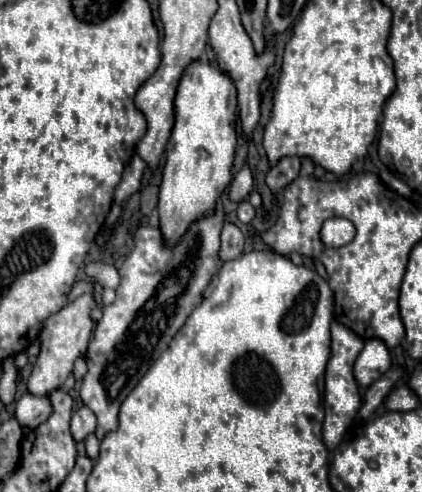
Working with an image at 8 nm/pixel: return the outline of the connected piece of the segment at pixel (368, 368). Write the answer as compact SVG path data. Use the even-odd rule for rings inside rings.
M369 339L365 341L365 347L361 355L355 361L355 379L359 385L369 387L373 381L377 381L391 365L391 355L381 339Z

